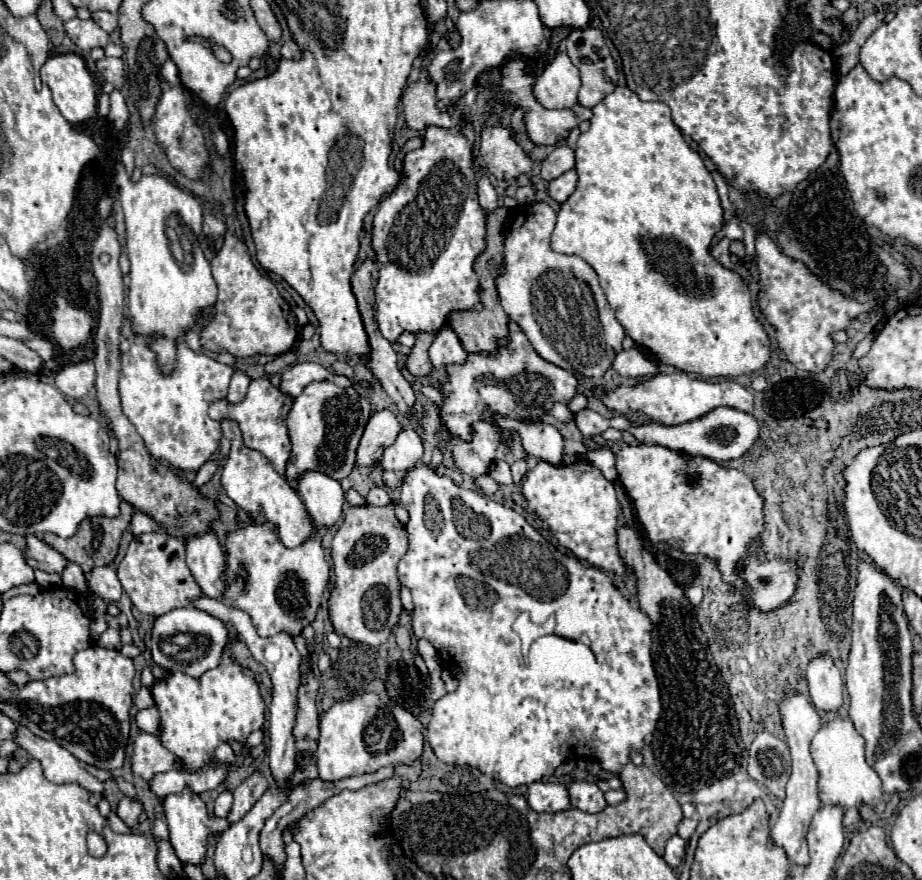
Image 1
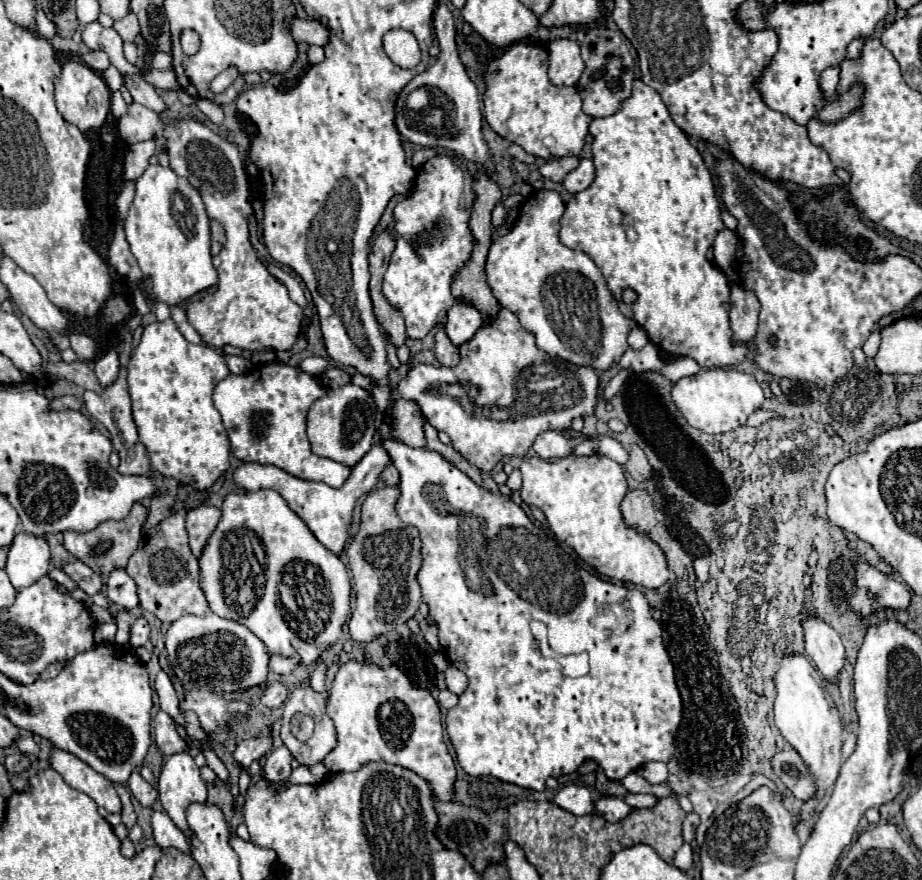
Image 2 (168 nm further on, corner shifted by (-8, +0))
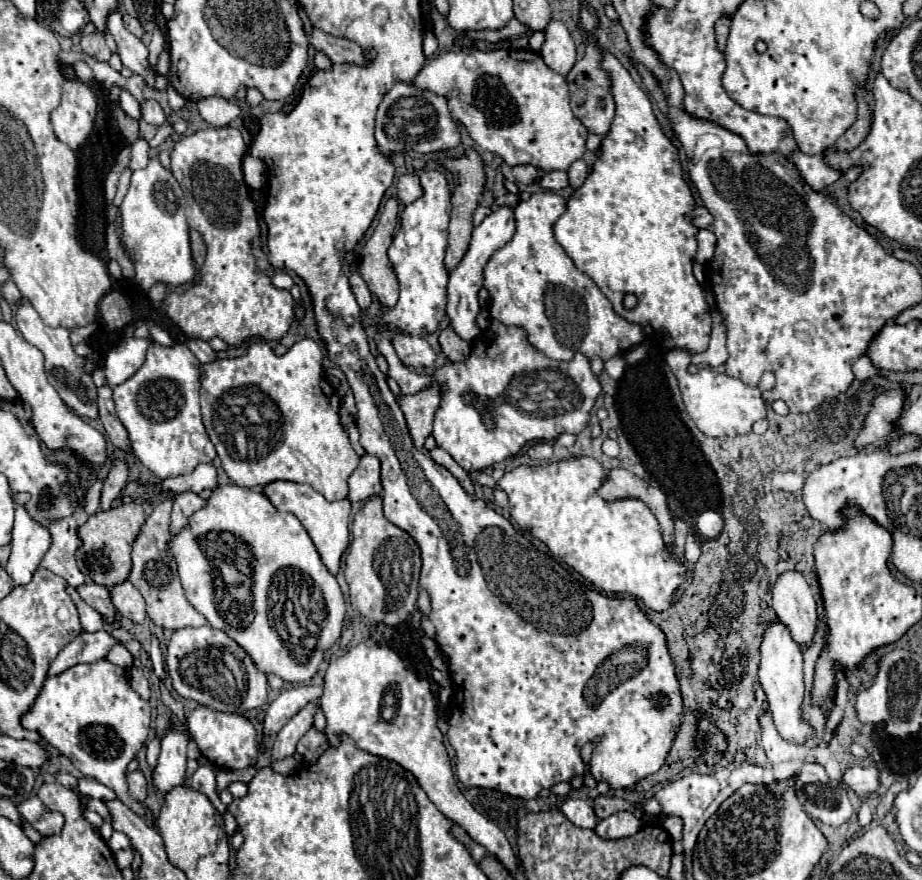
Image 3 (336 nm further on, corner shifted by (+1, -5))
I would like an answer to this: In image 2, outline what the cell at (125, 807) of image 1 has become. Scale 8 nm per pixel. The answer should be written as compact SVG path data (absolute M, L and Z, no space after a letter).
M132 772L130 782L128 782L128 790L142 806L152 806L158 796L158 790L150 782L146 782L138 772Z

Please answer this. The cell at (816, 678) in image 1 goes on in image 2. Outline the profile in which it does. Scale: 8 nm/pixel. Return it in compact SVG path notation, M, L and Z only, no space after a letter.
M806 614L802 618L806 654L830 682L838 682L838 672L844 666L844 646L838 632L820 616Z

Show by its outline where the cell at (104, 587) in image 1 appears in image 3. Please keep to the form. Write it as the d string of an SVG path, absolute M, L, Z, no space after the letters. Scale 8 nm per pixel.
M123 581L115 587L111 587L109 593L111 593L115 609L123 617L127 617L135 623L141 623L145 619L145 601L143 601L141 593L129 581Z

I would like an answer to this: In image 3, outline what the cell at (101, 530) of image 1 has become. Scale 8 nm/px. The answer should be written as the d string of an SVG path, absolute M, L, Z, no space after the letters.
M121 503L111 507L109 511L99 511L91 515L81 527L79 527L79 539L81 547L75 553L75 561L83 575L91 577L95 583L113 587L117 583L123 583L131 569L131 545L145 521L145 513L141 503Z

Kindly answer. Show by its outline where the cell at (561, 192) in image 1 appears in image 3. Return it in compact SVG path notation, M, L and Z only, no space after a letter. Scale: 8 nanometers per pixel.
M575 161L575 163L569 167L567 173L569 173L569 185L571 185L573 189L577 189L577 187L581 187L581 185L585 183L589 169L587 169L587 165L585 165L583 161Z

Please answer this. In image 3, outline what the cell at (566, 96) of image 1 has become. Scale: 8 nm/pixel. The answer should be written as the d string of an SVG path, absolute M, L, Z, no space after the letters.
M551 21L545 29L545 43L541 47L541 57L545 65L559 75L567 77L571 67L575 65L575 43L561 21Z

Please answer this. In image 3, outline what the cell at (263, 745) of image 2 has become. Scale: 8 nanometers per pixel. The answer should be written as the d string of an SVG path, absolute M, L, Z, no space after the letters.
M295 687L281 691L281 695L269 705L267 717L263 721L263 735L265 737L275 737L279 729L307 703L317 701L321 697L323 689L321 687Z

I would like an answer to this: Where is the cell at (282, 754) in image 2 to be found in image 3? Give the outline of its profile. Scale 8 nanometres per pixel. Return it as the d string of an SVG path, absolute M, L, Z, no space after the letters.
M315 703L305 705L295 717L291 717L283 729L277 733L273 749L271 749L271 759L279 761L285 757L291 757L295 753L295 745L301 739L301 735L313 725L313 715L315 715Z

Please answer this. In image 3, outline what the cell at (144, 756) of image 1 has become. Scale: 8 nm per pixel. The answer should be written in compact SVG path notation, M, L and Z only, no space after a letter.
M199 767L199 771L196 771L192 775L189 785L197 789L199 793L203 793L203 795L213 803L213 807L215 807L219 813L225 813L225 811L227 811L227 807L225 807L225 805L221 803L221 799L219 799L213 769L209 769L209 767Z

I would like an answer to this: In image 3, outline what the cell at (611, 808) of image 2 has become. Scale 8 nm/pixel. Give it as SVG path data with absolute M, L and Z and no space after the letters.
M619 811L609 815L607 819L601 819L595 827L599 837L603 839L621 839L637 833L641 829L641 821L631 811Z

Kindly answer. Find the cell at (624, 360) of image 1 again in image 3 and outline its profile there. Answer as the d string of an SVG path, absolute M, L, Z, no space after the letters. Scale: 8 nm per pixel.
M615 355L615 357L611 357L609 361L605 361L605 371L607 371L613 379L619 379L621 373L623 373L623 369L625 369L625 361L623 361L621 355Z

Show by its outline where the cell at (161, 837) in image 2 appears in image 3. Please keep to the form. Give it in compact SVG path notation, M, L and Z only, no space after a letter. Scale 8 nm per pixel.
M99 659L45 679L39 697L21 717L21 725L29 731L37 731L51 747L69 757L85 777L111 787L119 801L153 827L147 809L129 795L125 781L127 765L135 759L149 735L149 715L151 707L129 685L129 673L107 659Z

